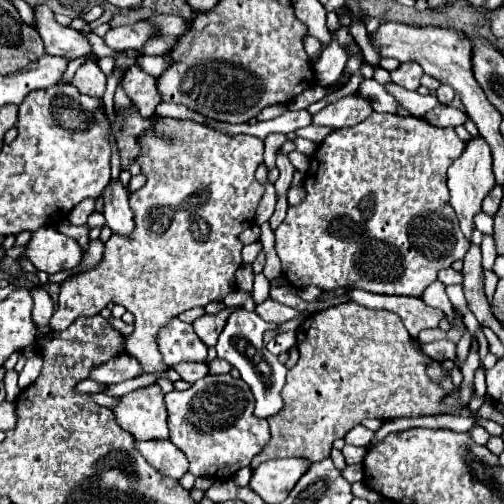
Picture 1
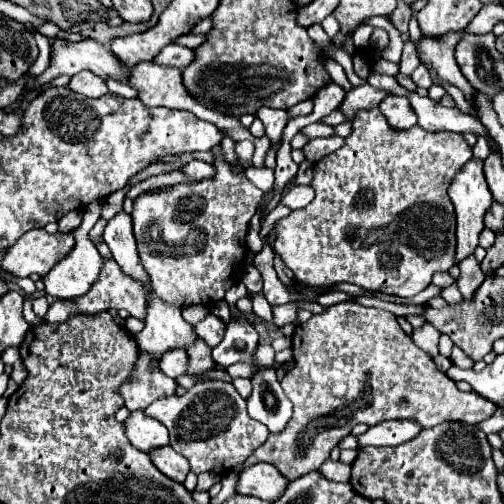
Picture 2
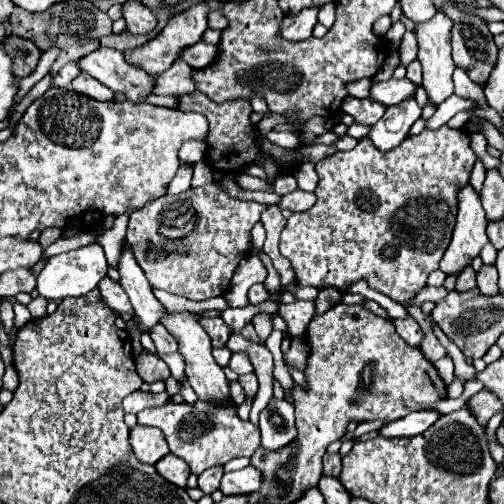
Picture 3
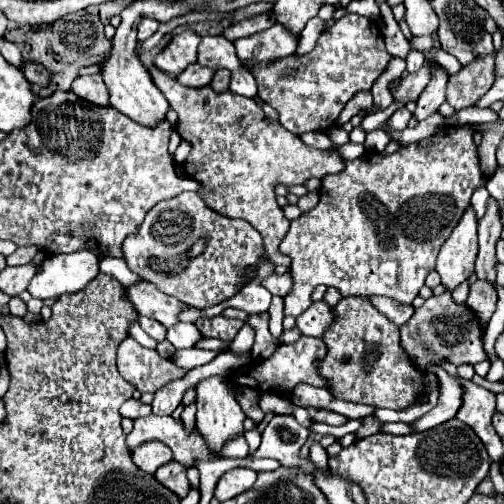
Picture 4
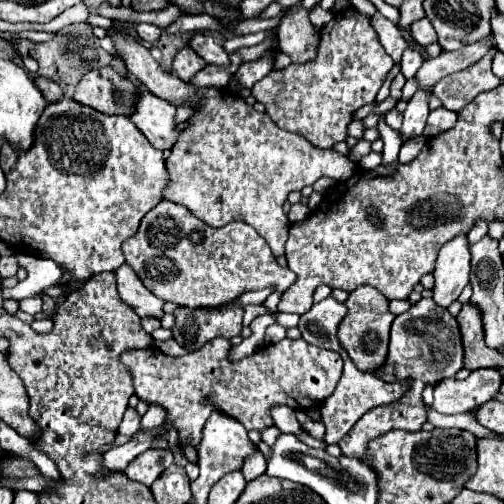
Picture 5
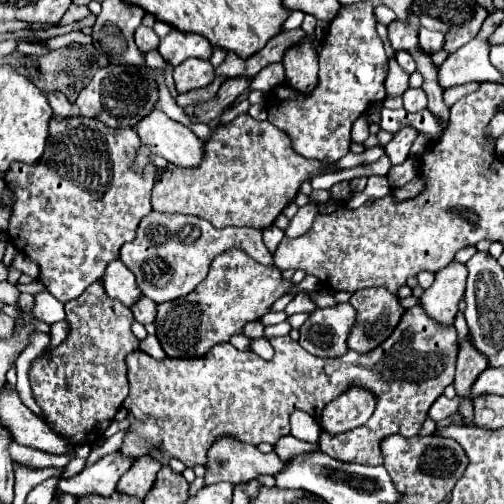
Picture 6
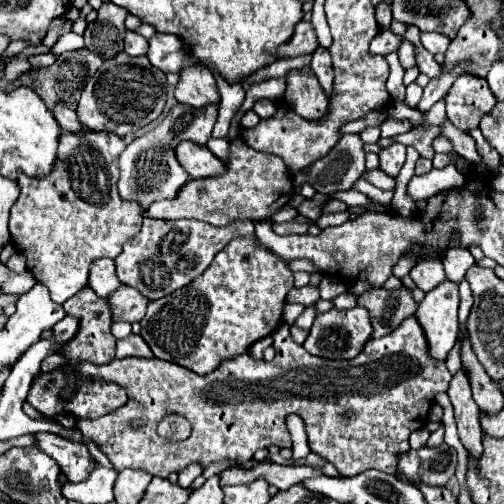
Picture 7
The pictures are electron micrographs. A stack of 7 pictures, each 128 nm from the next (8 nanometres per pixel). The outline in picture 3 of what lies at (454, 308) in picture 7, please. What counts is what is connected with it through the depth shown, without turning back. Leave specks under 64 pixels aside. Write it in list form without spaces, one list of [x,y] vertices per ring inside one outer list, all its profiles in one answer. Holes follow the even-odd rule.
[[[466,184],[458,192],[456,226],[454,226],[452,242],[440,262],[442,272],[458,274],[480,254],[480,248],[488,242],[486,224],[488,222],[480,194],[470,184]]]

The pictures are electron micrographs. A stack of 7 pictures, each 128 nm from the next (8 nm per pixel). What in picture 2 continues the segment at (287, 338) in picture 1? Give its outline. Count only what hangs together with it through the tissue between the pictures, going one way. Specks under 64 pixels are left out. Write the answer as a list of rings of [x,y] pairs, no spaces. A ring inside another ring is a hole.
[[[260,344],[256,350],[256,360],[260,360],[260,364],[274,364],[274,348]]]

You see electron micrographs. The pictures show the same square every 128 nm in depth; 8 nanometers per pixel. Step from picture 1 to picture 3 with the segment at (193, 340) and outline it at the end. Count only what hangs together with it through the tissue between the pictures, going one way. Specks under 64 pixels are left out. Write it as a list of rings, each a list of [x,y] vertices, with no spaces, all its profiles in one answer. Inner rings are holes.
[[[122,242],[122,252],[118,260],[118,272],[120,272],[120,284],[128,292],[134,312],[140,318],[140,322],[146,326],[146,330],[152,330],[154,326],[162,324],[162,318],[166,316],[166,306],[154,296],[152,284],[144,276],[142,268],[138,266],[130,244]]]

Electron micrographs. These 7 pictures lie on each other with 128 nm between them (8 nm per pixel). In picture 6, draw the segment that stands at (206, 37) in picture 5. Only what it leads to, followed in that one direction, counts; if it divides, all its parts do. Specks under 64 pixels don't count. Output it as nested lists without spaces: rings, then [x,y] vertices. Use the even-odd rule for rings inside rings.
[[[174,30],[166,38],[160,40],[158,52],[162,58],[174,66],[184,62],[186,58],[200,58],[210,60],[212,58],[212,44],[208,44],[208,38],[196,34],[196,32],[182,32]]]

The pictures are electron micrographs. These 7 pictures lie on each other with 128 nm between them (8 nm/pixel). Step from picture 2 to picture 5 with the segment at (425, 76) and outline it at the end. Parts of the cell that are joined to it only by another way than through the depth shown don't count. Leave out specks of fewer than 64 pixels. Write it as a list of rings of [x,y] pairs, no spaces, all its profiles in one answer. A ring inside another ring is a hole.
[[[406,48],[402,54],[402,74],[406,78],[412,78],[418,72],[418,68],[422,66],[422,62],[424,62],[424,58],[416,50]]]

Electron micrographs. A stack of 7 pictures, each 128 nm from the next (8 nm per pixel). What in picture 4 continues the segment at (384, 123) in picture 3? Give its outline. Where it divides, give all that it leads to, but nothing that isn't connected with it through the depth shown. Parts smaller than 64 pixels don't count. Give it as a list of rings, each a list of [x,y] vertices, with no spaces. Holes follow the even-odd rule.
[[[406,106],[398,108],[390,118],[388,118],[388,124],[392,130],[404,130],[408,126],[408,120],[412,118],[412,112],[408,112]],[[372,130],[366,134],[364,140],[364,148],[368,152],[384,152],[384,148],[390,144],[390,134],[386,130]]]

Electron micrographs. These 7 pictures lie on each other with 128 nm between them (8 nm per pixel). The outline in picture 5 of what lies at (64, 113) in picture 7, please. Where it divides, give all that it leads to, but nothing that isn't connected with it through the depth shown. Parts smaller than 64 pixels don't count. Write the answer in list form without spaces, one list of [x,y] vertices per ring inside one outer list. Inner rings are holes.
[[[38,76],[38,78],[34,78],[34,84],[40,88],[40,92],[46,96],[48,102],[56,102],[56,100],[64,98],[64,96],[62,96],[62,88],[60,88],[56,82],[52,82],[50,78]]]

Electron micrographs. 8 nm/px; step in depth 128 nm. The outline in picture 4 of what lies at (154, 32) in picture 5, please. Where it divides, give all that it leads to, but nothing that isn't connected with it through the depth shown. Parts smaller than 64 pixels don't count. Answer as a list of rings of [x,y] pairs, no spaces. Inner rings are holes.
[[[144,18],[140,24],[138,24],[138,42],[144,42],[146,38],[150,38],[156,30],[158,30],[158,22],[152,20],[152,18]]]

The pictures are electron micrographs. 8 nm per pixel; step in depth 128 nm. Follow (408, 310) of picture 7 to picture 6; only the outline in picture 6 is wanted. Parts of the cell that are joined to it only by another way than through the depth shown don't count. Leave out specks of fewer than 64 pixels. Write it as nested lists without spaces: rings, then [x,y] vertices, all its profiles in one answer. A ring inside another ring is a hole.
[[[362,288],[352,294],[356,324],[348,334],[348,348],[362,354],[380,346],[400,322],[404,308],[386,288]]]

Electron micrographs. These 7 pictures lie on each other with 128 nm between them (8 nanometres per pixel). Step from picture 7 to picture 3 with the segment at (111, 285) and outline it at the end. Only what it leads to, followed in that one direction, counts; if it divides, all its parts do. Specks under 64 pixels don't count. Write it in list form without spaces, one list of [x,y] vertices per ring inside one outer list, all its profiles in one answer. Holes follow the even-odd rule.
[[[168,312],[168,320],[164,320],[166,330],[176,338],[176,342],[180,344],[180,354],[186,362],[186,376],[190,386],[194,388],[194,392],[198,394],[198,398],[202,400],[218,400],[224,402],[230,398],[230,386],[228,380],[222,372],[222,368],[216,364],[214,356],[212,356],[212,346],[210,346],[210,338],[208,334],[200,328],[198,320],[190,314],[190,312]]]

